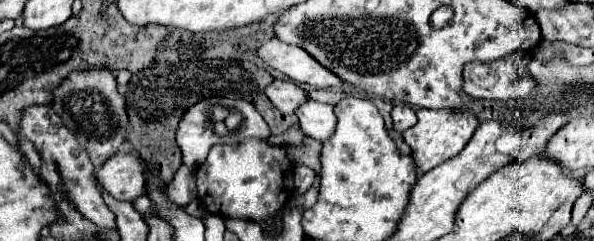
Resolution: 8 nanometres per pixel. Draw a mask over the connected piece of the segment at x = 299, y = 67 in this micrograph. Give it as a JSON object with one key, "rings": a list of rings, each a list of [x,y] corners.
{"rings":[[[277,38],[267,40],[257,54],[279,72],[287,74],[295,82],[309,84],[313,88],[339,88],[343,82],[339,76],[335,76],[331,70],[321,66],[313,56],[309,56],[307,50],[285,44]]]}

